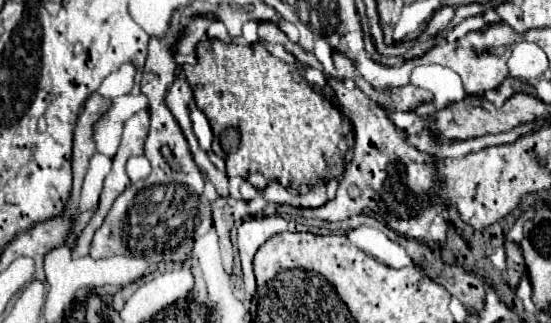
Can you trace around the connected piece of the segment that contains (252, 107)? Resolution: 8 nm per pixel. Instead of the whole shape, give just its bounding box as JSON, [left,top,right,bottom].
[185,40,347,188]

